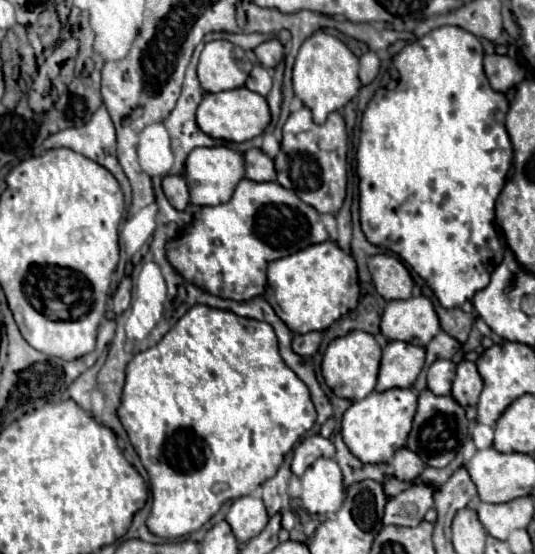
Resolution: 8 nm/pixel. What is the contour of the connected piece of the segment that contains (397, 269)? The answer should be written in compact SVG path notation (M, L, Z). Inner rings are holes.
M377 253L367 261L369 273L377 293L385 299L409 299L413 291L413 277L409 269L393 255Z

